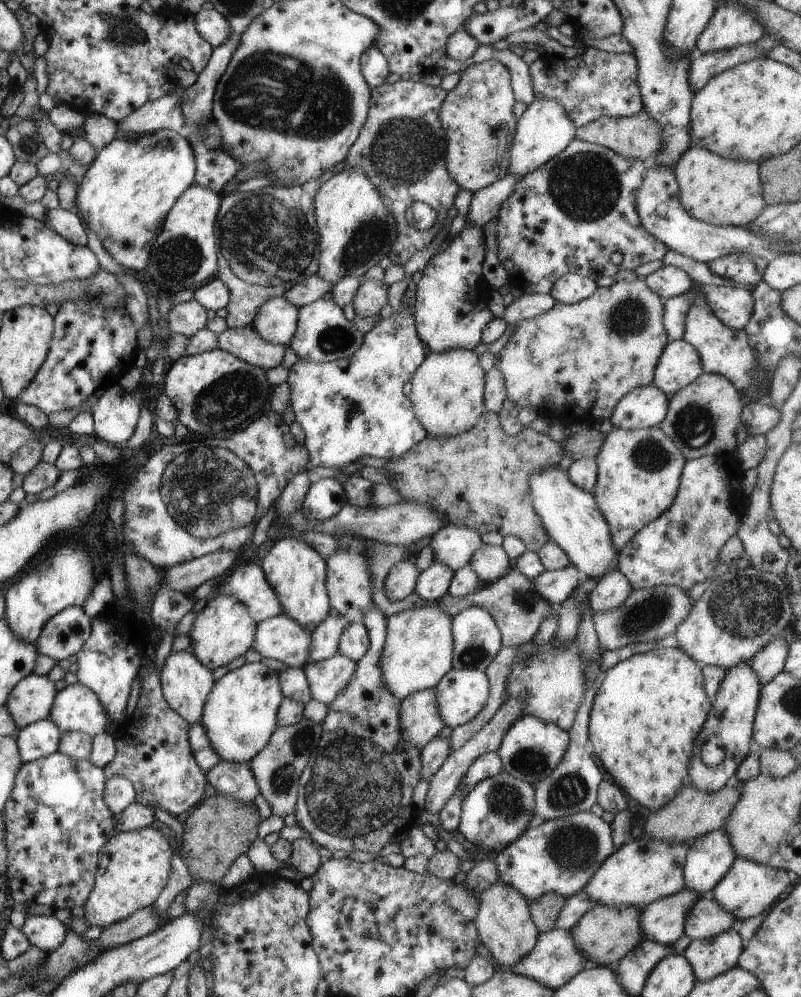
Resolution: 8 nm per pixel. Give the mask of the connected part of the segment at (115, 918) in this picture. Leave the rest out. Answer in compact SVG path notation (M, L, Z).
M142 828L132 832L119 832L98 852L101 870L88 900L84 902L84 918L91 926L104 928L134 914L140 908L156 902L170 876L170 862L174 851L166 836L156 828Z

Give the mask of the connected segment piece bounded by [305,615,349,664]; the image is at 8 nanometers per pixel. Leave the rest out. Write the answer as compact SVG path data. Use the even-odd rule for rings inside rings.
M328 615L328 618L312 633L310 654L308 654L308 660L305 664L324 662L324 660L328 660L328 658L338 653L340 634L348 625L348 620L342 615L336 616L336 618Z

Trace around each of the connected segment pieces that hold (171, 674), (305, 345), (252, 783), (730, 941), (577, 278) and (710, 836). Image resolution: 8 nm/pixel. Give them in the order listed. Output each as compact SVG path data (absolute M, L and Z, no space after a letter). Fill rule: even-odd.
M183 647L181 650L174 650L168 654L159 677L162 683L163 697L170 708L190 724L200 724L204 704L206 704L208 694L215 684L213 670L206 668L204 664L200 664L200 660L194 656L194 653Z
M321 298L300 308L298 326L288 346L299 358L321 363L352 356L362 346L364 334L344 316L343 308L340 308L336 302Z
M221 760L207 772L207 782L216 789L218 795L240 800L243 803L254 803L260 793L256 778L247 764Z
M733 929L710 936L691 940L684 950L698 981L712 980L716 976L737 966L744 950L740 934Z
M566 273L556 280L549 293L556 302L574 304L592 296L596 287L596 281L591 278L584 278L576 273Z
M723 829L699 836L690 845L684 863L685 888L703 896L710 895L735 858L736 852Z

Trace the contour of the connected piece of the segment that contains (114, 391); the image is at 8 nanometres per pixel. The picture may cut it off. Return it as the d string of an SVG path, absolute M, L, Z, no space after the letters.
M120 384L105 389L92 412L98 440L123 447L134 434L140 416L139 403Z

